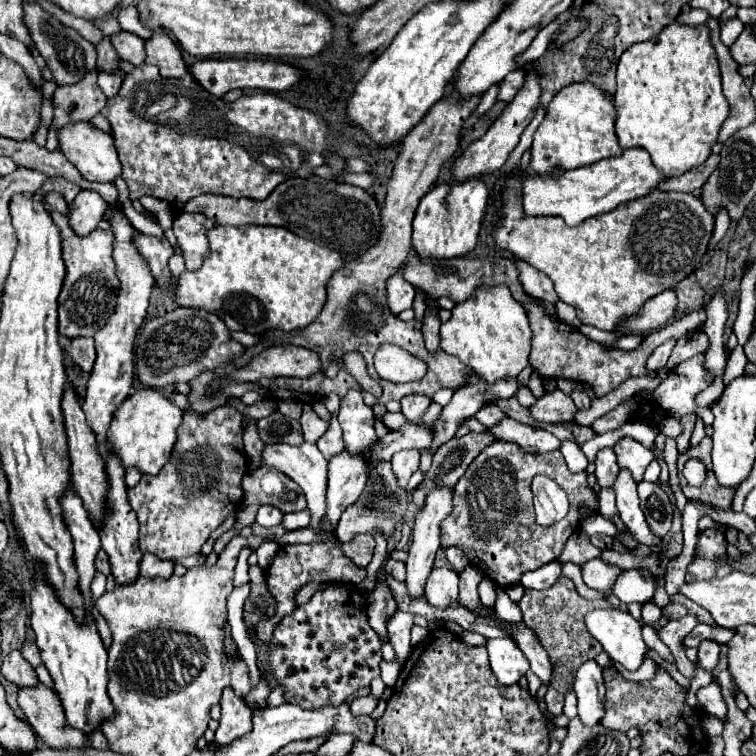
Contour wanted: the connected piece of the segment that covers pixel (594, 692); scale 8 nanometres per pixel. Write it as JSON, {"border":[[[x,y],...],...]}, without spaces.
{"border":[[[587,660],[579,666],[573,682],[579,700],[579,718],[587,726],[599,724],[603,716],[603,696],[605,684],[601,676],[601,666],[595,660]]]}

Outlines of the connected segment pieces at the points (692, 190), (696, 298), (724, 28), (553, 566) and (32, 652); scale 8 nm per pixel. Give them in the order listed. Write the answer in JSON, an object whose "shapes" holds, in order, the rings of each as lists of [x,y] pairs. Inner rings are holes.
{"shapes":[[[[713,154],[709,156],[699,168],[691,168],[691,172],[685,172],[683,176],[677,176],[675,180],[663,180],[657,190],[663,190],[663,192],[685,192],[685,194],[699,194],[699,188],[705,184],[707,176],[715,170],[715,164],[719,164],[719,156]]],[[[691,278],[681,280],[675,286],[677,298],[679,298],[679,306],[677,306],[677,314],[683,314],[687,308],[689,310],[699,310],[703,308],[703,288],[699,284],[695,284]]],[[[731,18],[731,20],[721,24],[721,42],[725,46],[731,46],[741,32],[743,32],[743,22],[737,18]]],[[[555,560],[551,564],[545,564],[537,568],[535,572],[525,572],[521,584],[525,588],[535,588],[535,590],[545,590],[549,588],[557,578],[561,576],[561,564]]],[[[25,638],[25,642],[23,642],[23,648],[21,648],[21,654],[31,662],[31,666],[33,668],[37,668],[39,664],[41,664],[41,656],[39,656],[39,648],[37,648],[37,644],[33,642],[33,640],[27,640]]]]}

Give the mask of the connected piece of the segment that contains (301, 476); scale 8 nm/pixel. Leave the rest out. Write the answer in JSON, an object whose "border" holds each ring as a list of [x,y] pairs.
{"border":[[[303,442],[299,446],[271,444],[271,446],[265,446],[265,450],[263,450],[263,466],[277,468],[279,472],[283,472],[291,480],[295,480],[303,488],[305,498],[307,498],[307,508],[309,508],[309,514],[311,514],[309,528],[313,532],[317,532],[317,534],[325,532],[325,534],[335,538],[333,530],[327,530],[323,526],[323,516],[325,516],[325,508],[327,508],[327,500],[325,500],[325,490],[327,490],[327,460],[319,452],[319,448],[315,444],[307,444],[307,442]]]}

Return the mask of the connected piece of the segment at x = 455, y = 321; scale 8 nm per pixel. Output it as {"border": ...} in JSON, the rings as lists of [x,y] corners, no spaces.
{"border":[[[479,286],[465,302],[455,304],[451,318],[441,324],[441,350],[463,360],[483,380],[517,376],[527,366],[531,352],[527,314],[507,286]]]}

